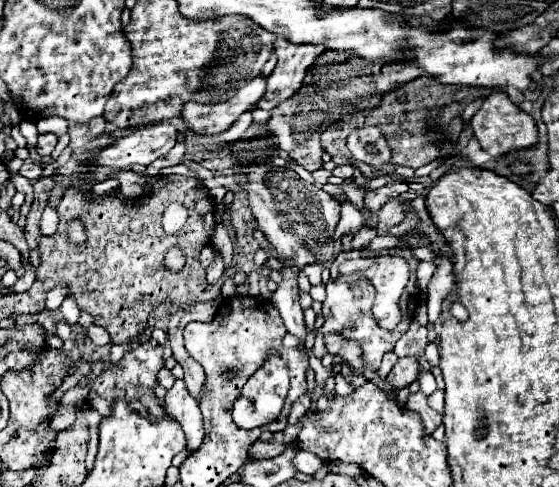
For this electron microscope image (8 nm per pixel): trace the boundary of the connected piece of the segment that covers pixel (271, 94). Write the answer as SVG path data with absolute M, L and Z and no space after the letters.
M282 37L276 39L274 47L278 53L278 63L268 77L266 95L258 101L258 107L266 111L272 111L302 87L308 67L314 65L324 51L324 47L314 45L292 45Z

